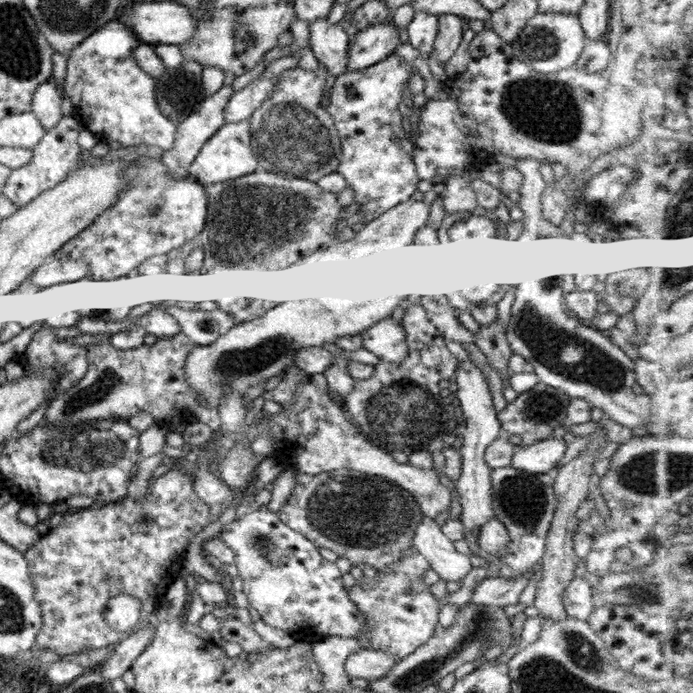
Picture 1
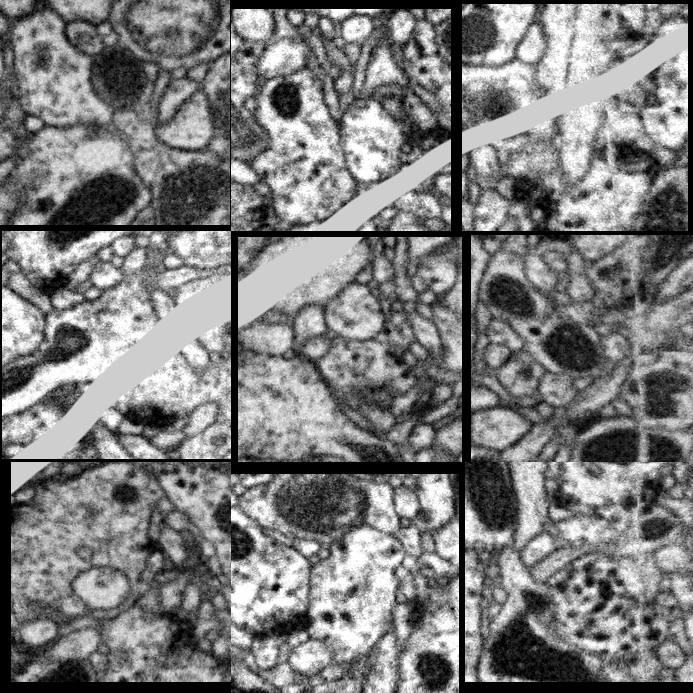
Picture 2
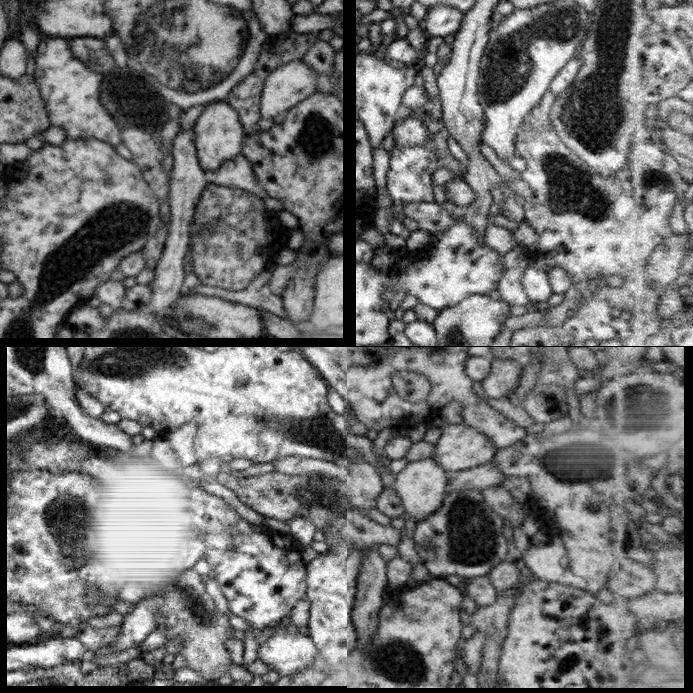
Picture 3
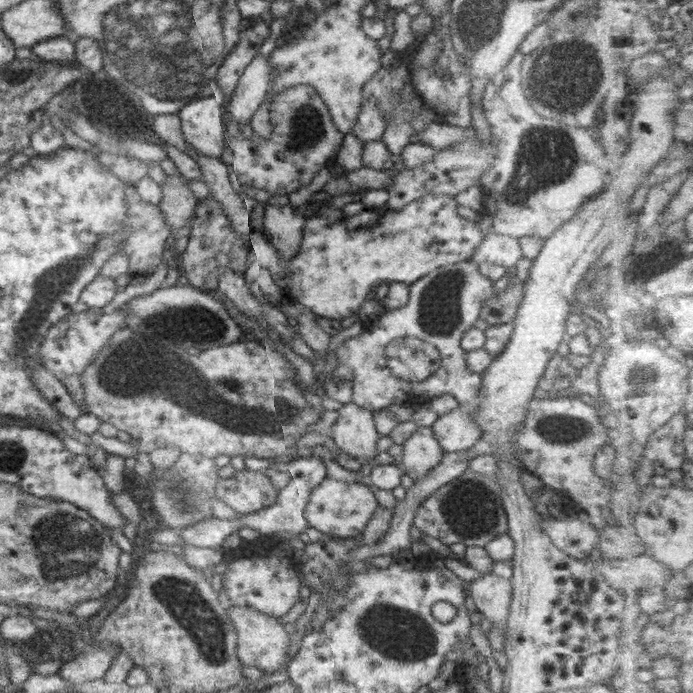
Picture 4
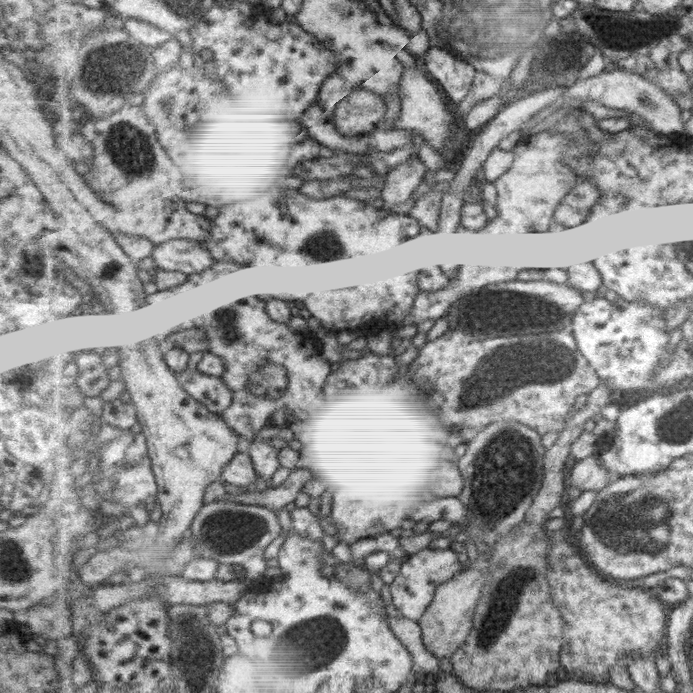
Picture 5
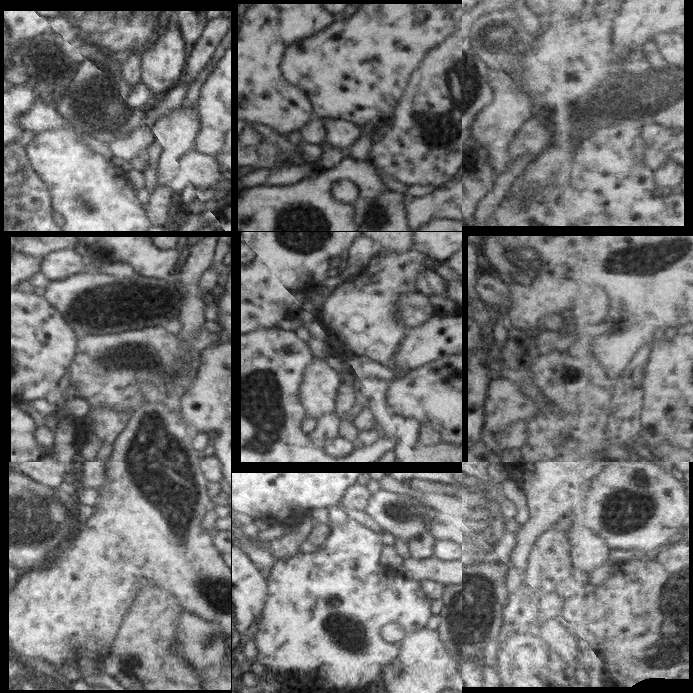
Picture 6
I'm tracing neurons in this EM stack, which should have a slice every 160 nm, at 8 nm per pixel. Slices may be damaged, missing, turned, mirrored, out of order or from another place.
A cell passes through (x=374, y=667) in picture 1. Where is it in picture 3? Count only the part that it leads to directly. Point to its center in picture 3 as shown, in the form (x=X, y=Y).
(x=286, y=654)

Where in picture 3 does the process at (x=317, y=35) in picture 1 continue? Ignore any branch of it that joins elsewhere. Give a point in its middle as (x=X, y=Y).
(x=273, y=13)

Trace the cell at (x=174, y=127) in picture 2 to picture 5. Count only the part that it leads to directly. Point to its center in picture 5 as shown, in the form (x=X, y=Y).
(x=455, y=77)

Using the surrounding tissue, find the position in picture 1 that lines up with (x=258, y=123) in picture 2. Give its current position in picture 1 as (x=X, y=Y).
(x=317, y=128)

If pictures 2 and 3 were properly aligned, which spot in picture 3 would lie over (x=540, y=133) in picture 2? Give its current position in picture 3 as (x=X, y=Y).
(x=569, y=154)

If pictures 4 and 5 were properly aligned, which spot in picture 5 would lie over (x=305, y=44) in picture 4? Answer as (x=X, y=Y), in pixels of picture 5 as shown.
(x=361, y=19)

